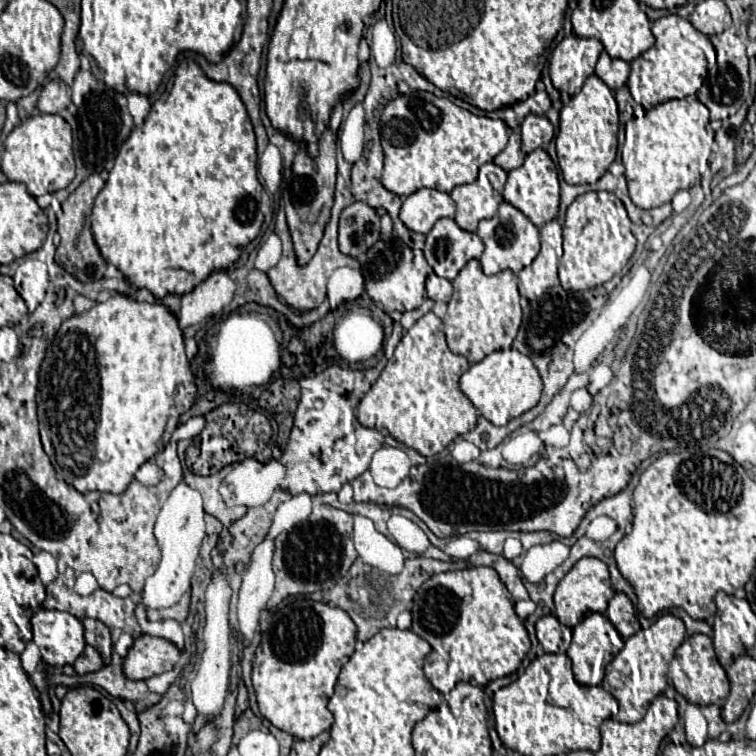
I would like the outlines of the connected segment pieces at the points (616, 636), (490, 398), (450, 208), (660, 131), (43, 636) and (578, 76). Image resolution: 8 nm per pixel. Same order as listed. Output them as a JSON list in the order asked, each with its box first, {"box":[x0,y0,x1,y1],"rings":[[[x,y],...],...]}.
[{"box":[566,612,624,686],"rings":[[[594,612],[594,614],[586,616],[580,624],[576,624],[572,628],[572,644],[566,652],[568,658],[572,660],[576,680],[586,686],[599,685],[605,676],[608,662],[616,656],[616,652],[622,650],[622,646],[624,646],[624,638],[620,636],[620,632],[612,626],[612,622],[604,614]]]},{"box":[460,348,542,426],"rings":[[[516,348],[496,350],[482,362],[476,362],[460,378],[462,392],[494,426],[506,426],[508,420],[518,418],[526,410],[534,408],[542,394],[542,378],[532,360],[520,354]]]},{"box":[400,188,456,234],"rings":[[[422,188],[402,202],[400,220],[406,224],[406,228],[420,234],[428,234],[436,220],[444,216],[452,218],[454,212],[456,204],[450,198],[450,194],[434,188]]]},{"box":[622,98,714,208],"rings":[[[682,98],[662,102],[652,110],[644,112],[644,116],[633,116],[625,125],[625,142],[622,146],[622,164],[626,168],[628,190],[630,198],[638,208],[656,208],[672,200],[672,196],[682,190],[690,188],[694,182],[700,180],[701,164],[708,164],[712,154],[714,130],[710,126],[710,113],[708,108],[696,98]]]},{"box":[30,608,84,664],"rings":[[[42,608],[32,616],[30,624],[44,664],[74,664],[74,660],[84,652],[84,626],[76,616]]]},{"box":[550,34,602,94],"rings":[[[576,34],[566,36],[550,56],[550,78],[556,90],[578,94],[584,80],[594,74],[602,42],[596,38],[580,38]]]}]

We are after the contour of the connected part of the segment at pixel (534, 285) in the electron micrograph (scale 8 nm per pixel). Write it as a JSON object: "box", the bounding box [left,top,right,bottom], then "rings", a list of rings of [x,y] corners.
{"box":[518,219,563,300],"rings":[[[556,219],[540,228],[540,254],[532,264],[518,273],[518,289],[522,297],[528,300],[540,298],[540,294],[554,286],[558,280],[558,262],[563,254],[563,228]]]}

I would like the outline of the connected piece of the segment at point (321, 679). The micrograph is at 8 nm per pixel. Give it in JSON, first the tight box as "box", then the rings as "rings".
{"box":[252,598,356,740],"rings":[[[294,598],[286,602],[286,606],[276,608],[272,614],[270,630],[262,632],[262,642],[256,648],[254,670],[252,670],[252,686],[256,692],[260,714],[276,728],[292,734],[294,738],[310,740],[332,726],[332,712],[326,708],[338,672],[342,664],[352,656],[356,644],[356,624],[352,618],[338,606],[316,602],[310,598]]]}

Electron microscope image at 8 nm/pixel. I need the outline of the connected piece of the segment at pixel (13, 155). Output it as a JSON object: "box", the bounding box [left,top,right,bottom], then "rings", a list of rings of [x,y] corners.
{"box":[2,114,74,198],"rings":[[[36,114],[16,126],[6,138],[6,152],[2,156],[2,172],[12,182],[22,182],[28,194],[38,198],[66,188],[74,178],[72,130],[58,114]]]}

